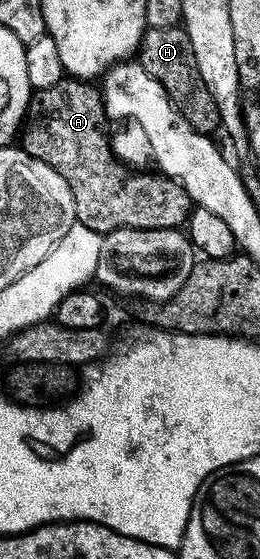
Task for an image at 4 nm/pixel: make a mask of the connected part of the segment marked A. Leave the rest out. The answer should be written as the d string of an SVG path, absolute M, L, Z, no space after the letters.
M65 77L58 81L58 85L50 85L50 89L33 91L18 132L18 143L26 154L50 165L50 169L54 169L54 173L58 173L58 177L70 185L76 222L88 229L105 233L123 227L139 227L163 233L167 227L183 228L194 206L186 189L182 189L178 181L163 173L151 175L148 169L136 169L130 173L129 168L112 151L109 132L104 132L104 119L106 108L101 88L92 81Z

